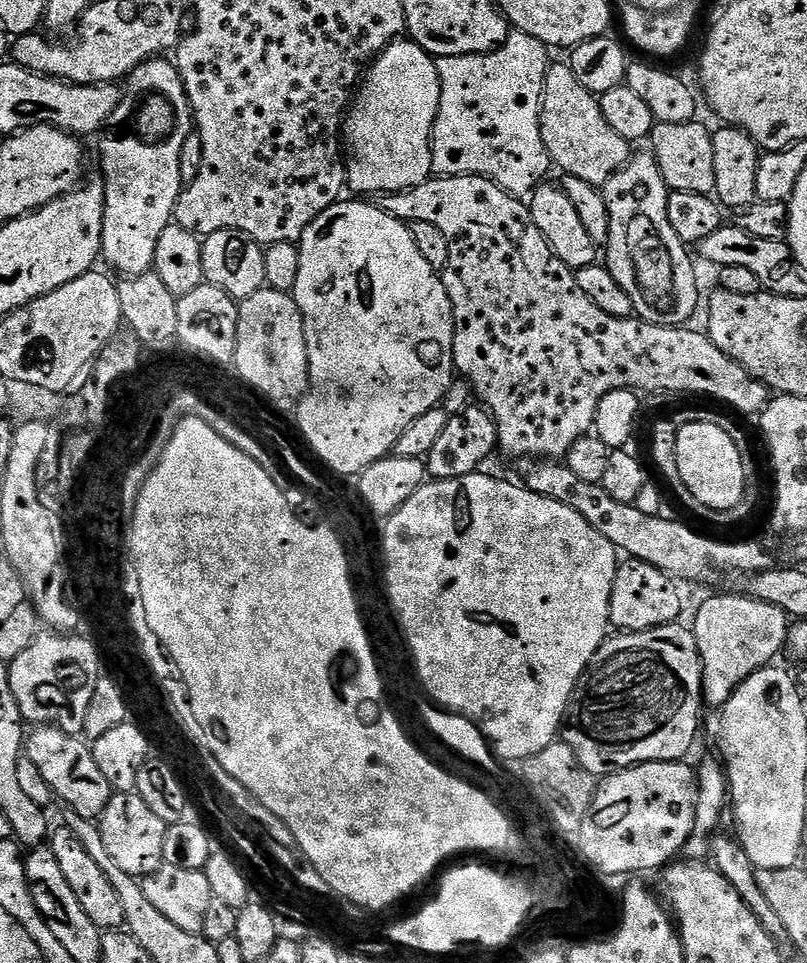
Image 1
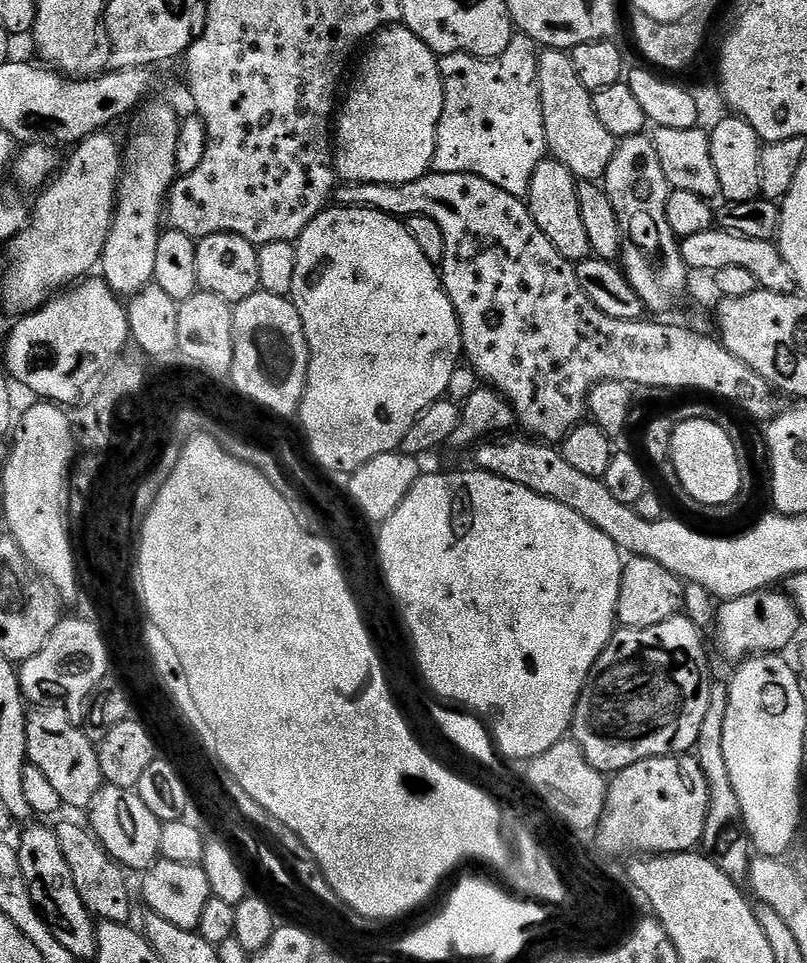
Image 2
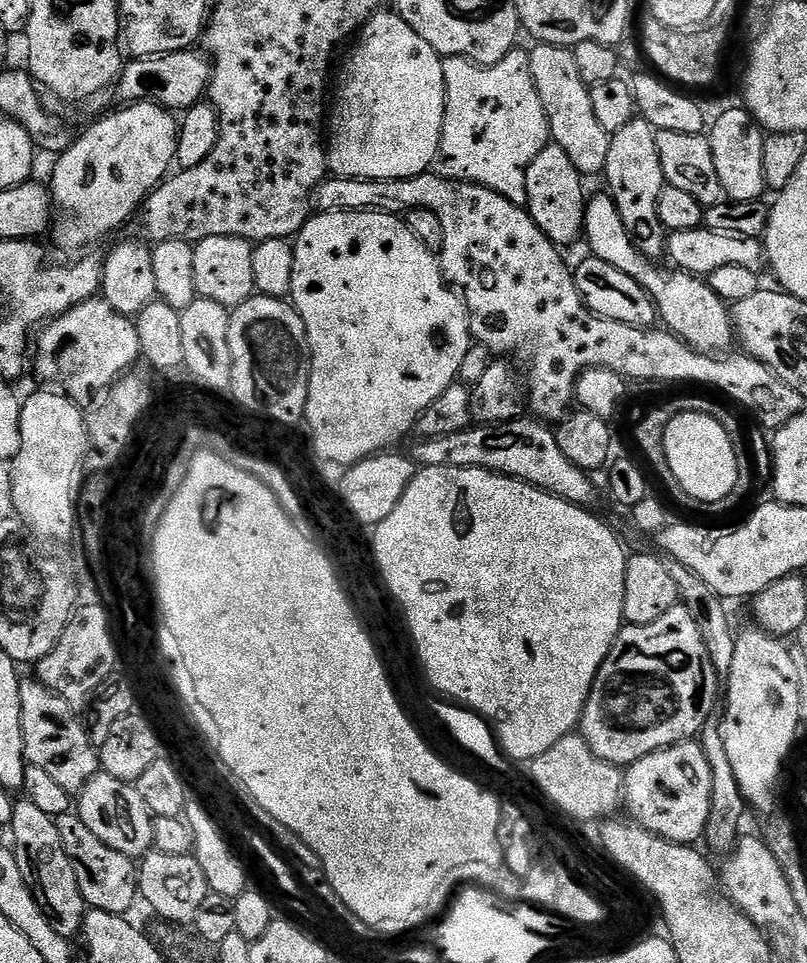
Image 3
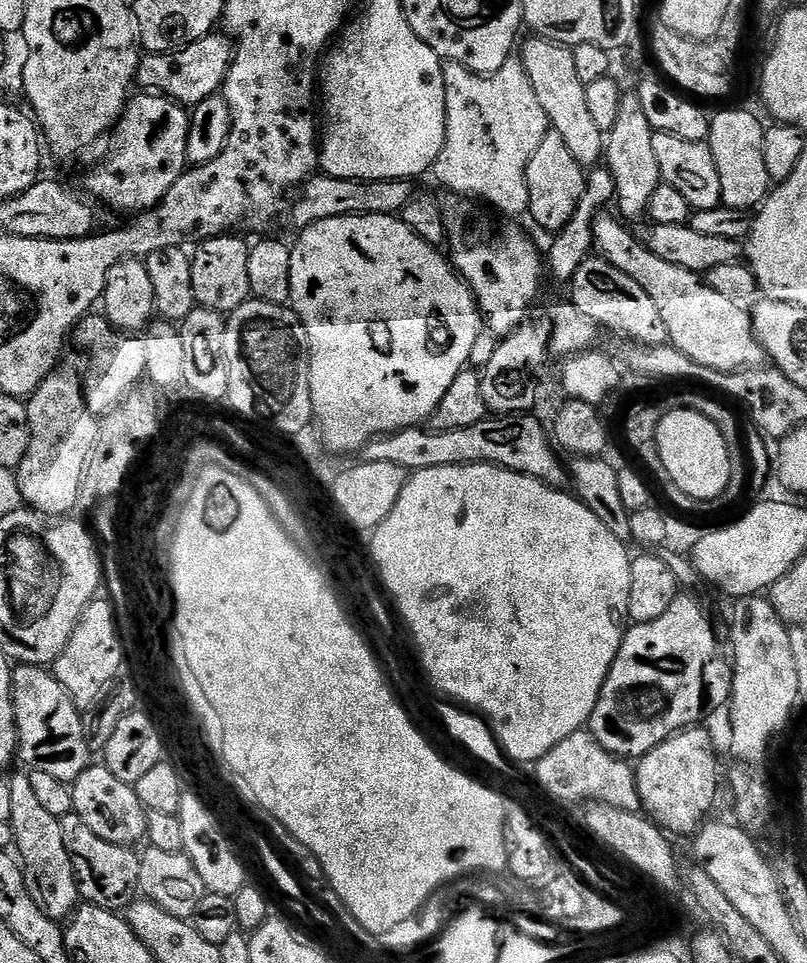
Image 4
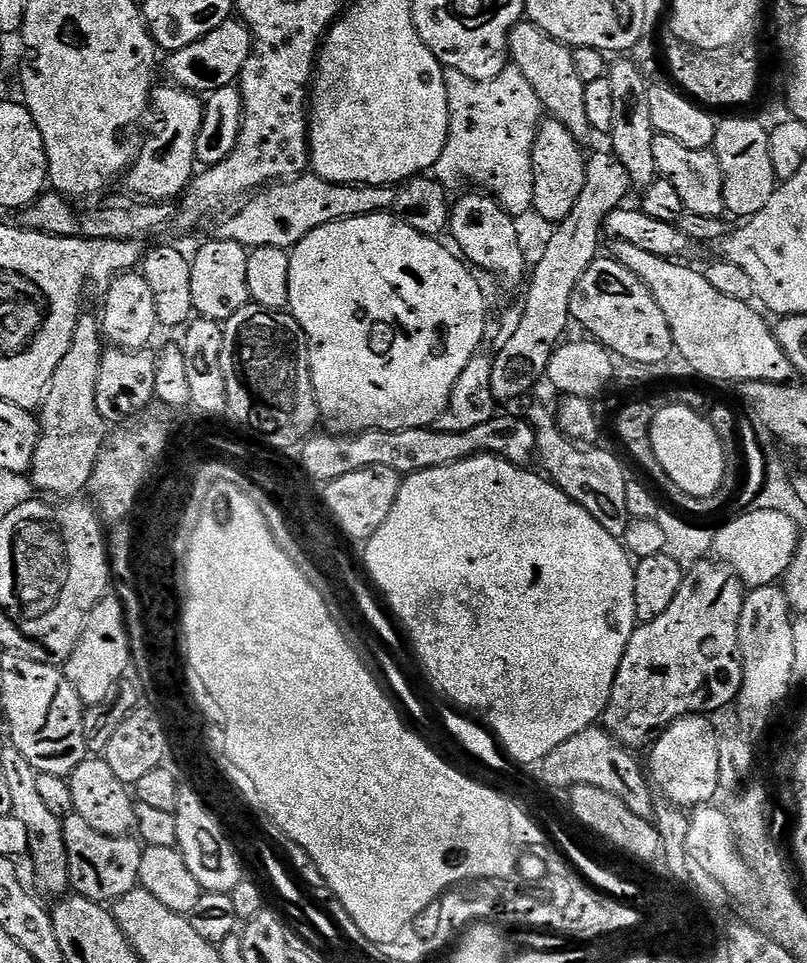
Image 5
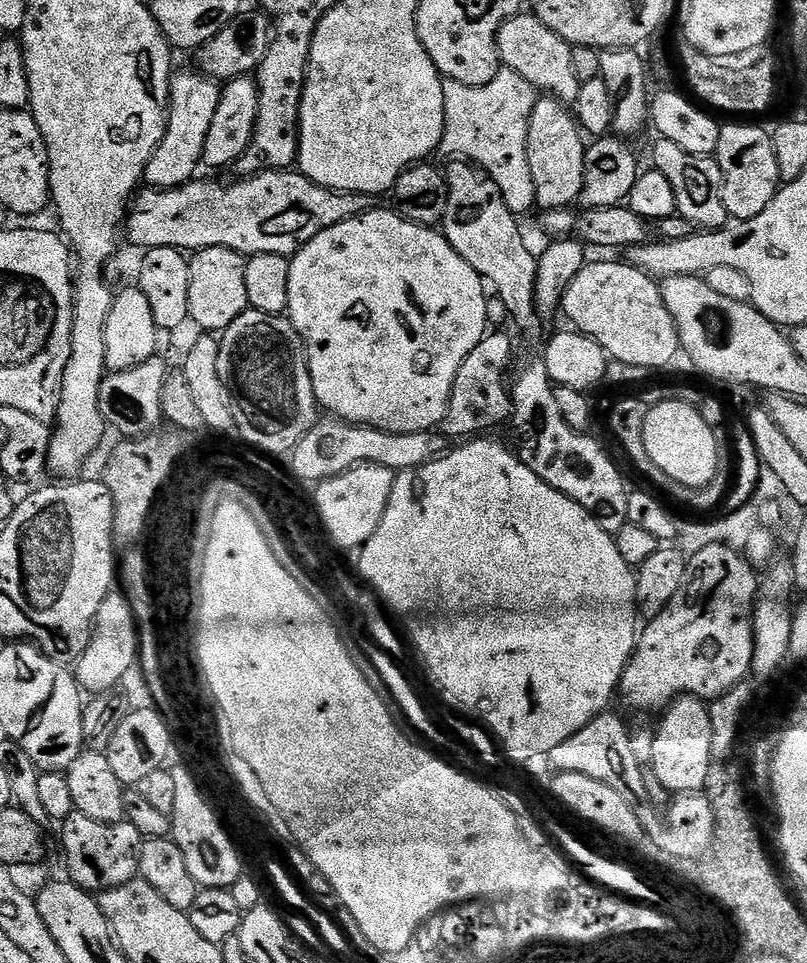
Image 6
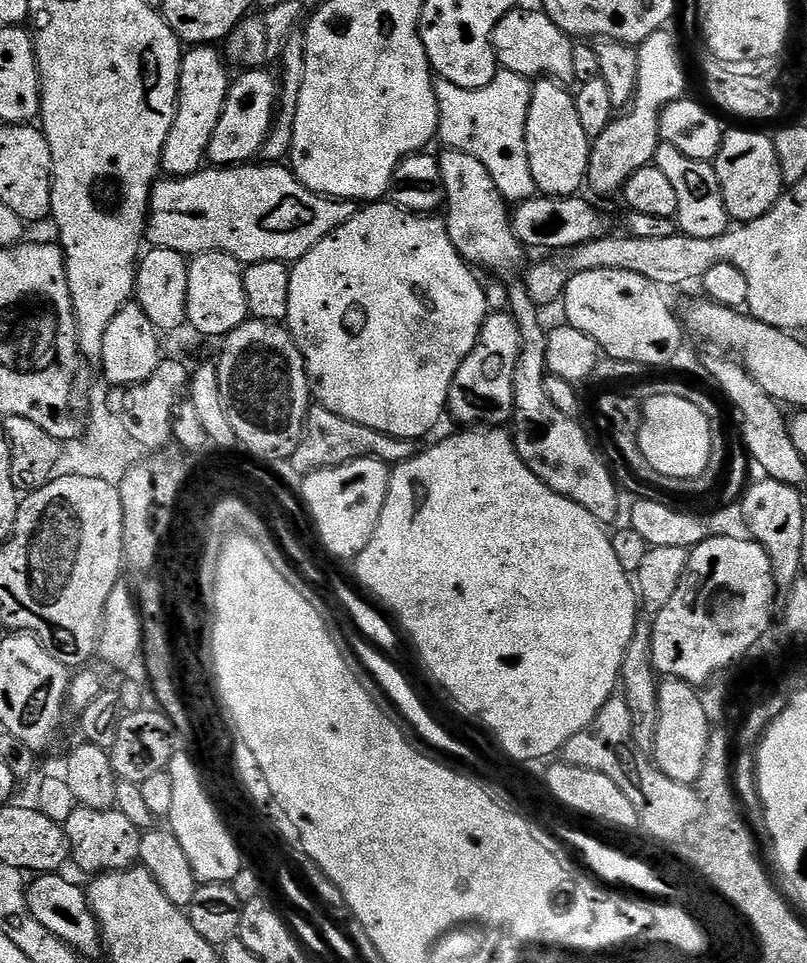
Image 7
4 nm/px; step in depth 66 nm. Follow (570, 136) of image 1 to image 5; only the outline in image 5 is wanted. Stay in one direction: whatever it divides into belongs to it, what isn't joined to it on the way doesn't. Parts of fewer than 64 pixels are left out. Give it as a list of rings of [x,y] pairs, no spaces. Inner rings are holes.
[[[521,22],[514,25],[508,35],[508,55],[522,78],[534,86],[534,94],[538,94],[541,109],[551,119],[562,122],[562,126],[566,126],[566,130],[570,130],[576,140],[583,141],[584,135],[592,132],[592,127],[586,119],[585,84],[574,71],[572,49],[550,38],[550,34],[543,32],[537,24]]]

